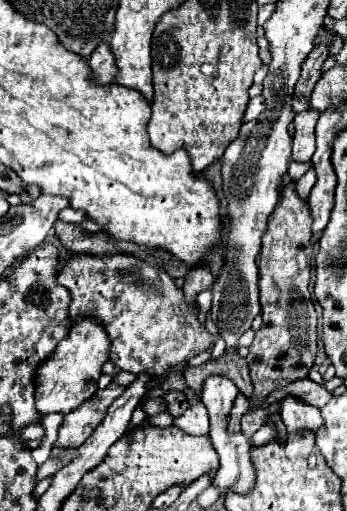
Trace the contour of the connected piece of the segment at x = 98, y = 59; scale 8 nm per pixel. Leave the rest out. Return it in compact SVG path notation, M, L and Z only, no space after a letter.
M102 43L94 49L94 53L88 59L88 65L92 69L94 85L108 85L114 81L114 77L118 73L118 69L114 65L114 55L106 43Z

